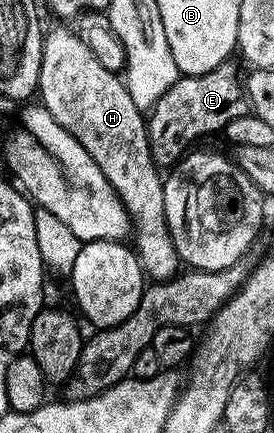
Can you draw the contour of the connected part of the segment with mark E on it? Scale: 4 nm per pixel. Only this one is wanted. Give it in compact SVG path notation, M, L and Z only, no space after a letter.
M229 61L218 65L218 69L210 69L210 73L202 73L201 75L186 75L176 80L174 85L170 85L170 89L166 89L166 93L162 93L162 97L154 104L151 109L150 114L147 116L146 122L148 125L148 140L150 141L150 149L152 150L152 160L156 162L156 166L161 169L168 169L173 166L191 148L193 145L191 143L196 143L199 139L204 139L207 135L212 135L217 131L217 133L223 132L224 127L229 125L230 121L234 121L235 118L240 118L243 115L249 114L250 108L248 105L248 96L244 94L244 84L242 82L242 71L234 65L235 62Z

